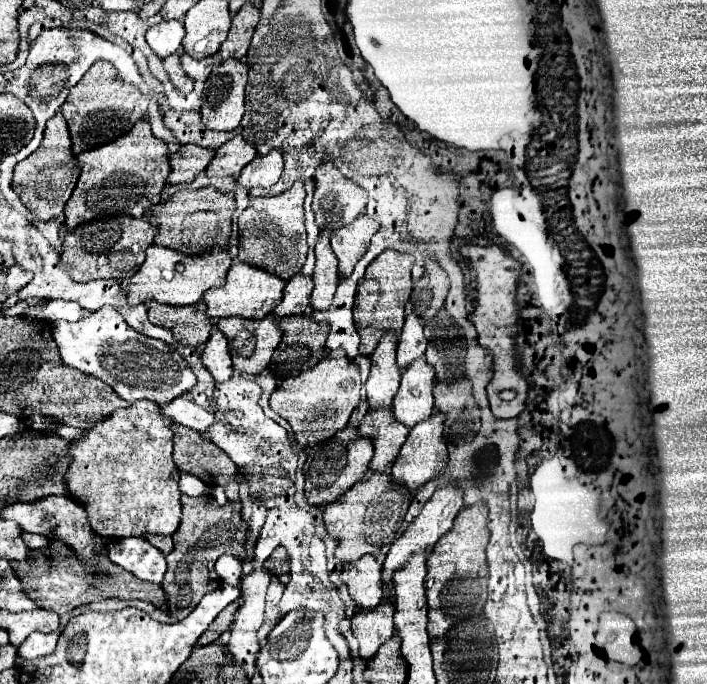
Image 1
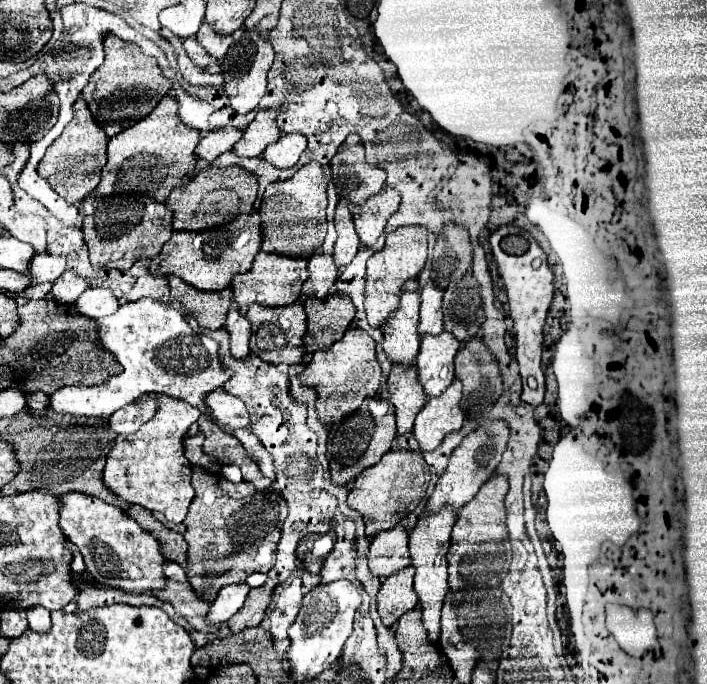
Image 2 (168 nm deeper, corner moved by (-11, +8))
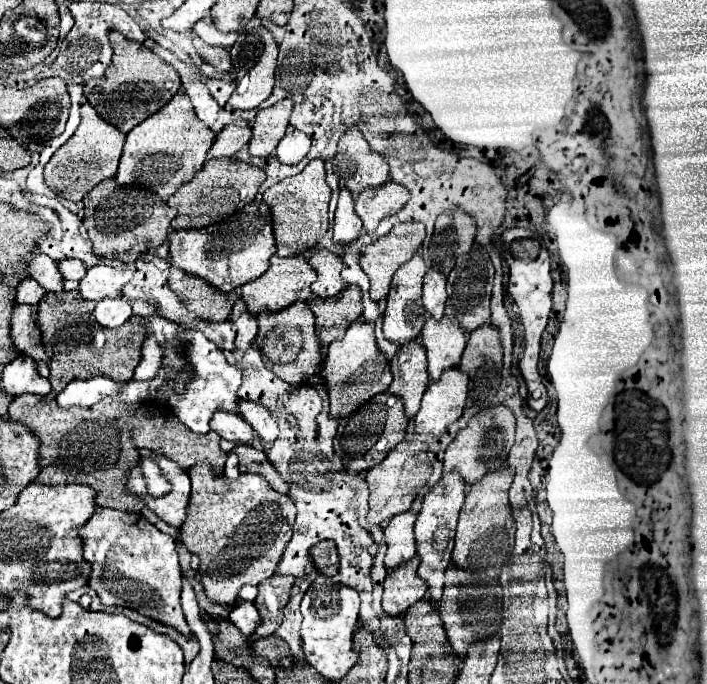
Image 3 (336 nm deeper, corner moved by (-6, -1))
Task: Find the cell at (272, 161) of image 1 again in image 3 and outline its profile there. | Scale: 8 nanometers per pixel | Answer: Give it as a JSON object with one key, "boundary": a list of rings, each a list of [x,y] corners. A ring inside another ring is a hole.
{"boundary":[[[289,129],[287,135],[277,145],[277,157],[285,165],[297,165],[307,155],[309,147],[311,147],[311,139],[303,135],[303,131]]]}

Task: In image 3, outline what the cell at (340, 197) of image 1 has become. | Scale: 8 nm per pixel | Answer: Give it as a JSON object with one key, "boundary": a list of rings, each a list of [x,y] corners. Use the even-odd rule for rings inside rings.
{"boundary":[[[349,127],[341,135],[333,171],[339,175],[339,183],[353,191],[353,195],[359,195],[367,187],[381,187],[389,179],[387,161],[379,161],[379,153],[371,149],[357,127]]]}

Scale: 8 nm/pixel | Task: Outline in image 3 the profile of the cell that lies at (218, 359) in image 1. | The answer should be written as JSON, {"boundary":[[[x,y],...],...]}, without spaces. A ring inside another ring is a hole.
{"boundary":[[[237,299],[233,313],[231,313],[231,321],[237,327],[237,339],[235,339],[235,351],[233,357],[239,361],[245,353],[245,349],[253,343],[255,335],[257,335],[257,319],[255,315],[251,315],[247,311],[247,305],[243,303],[243,299]]]}

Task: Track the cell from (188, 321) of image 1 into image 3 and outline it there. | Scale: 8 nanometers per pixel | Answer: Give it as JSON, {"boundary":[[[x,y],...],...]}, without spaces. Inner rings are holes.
{"boundary":[[[171,267],[169,285],[179,295],[179,299],[189,307],[189,311],[193,311],[201,319],[215,323],[227,321],[231,315],[231,307],[237,301],[235,291],[215,291],[211,283],[199,279],[197,275],[187,275],[185,271],[179,271],[179,267]]]}

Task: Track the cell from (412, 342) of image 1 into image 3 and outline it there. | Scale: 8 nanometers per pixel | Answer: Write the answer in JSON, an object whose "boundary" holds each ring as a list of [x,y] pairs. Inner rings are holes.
{"boundary":[[[429,269],[425,275],[423,283],[423,305],[429,311],[431,317],[441,319],[445,301],[447,301],[447,291],[445,291],[445,273],[439,269]]]}

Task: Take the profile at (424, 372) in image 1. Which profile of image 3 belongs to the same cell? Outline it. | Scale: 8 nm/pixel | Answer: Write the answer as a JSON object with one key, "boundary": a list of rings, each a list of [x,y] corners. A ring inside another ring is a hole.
{"boundary":[[[427,319],[421,329],[421,341],[427,351],[429,377],[439,379],[449,367],[457,367],[467,343],[467,333],[455,319]]]}

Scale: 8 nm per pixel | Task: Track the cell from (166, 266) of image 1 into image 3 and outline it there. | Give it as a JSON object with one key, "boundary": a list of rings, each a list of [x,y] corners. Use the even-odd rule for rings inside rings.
{"boundary":[[[257,195],[241,211],[215,225],[203,229],[177,229],[169,235],[169,239],[171,265],[207,279],[213,287],[223,293],[229,293],[263,275],[269,269],[269,259],[277,251],[271,211],[263,203],[261,195]]]}

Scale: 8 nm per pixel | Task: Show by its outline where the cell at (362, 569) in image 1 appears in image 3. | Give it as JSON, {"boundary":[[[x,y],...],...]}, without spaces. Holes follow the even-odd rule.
{"boundary":[[[409,509],[401,515],[395,515],[389,525],[385,527],[385,537],[387,537],[387,555],[385,555],[385,565],[387,569],[395,569],[409,561],[417,551],[415,551],[415,533],[413,525],[417,519],[417,511]]]}

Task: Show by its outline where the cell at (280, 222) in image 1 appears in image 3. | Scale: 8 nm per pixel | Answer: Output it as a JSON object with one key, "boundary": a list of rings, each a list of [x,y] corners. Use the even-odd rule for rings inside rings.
{"boundary":[[[311,159],[307,167],[293,177],[287,177],[263,193],[263,201],[269,205],[277,237],[277,255],[297,255],[315,249],[319,239],[327,233],[331,187],[325,181],[325,167],[321,159]]]}

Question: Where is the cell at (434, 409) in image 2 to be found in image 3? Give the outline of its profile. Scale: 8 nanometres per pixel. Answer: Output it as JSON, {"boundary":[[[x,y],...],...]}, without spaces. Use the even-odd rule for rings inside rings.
{"boundary":[[[457,367],[443,371],[437,381],[431,381],[421,409],[415,415],[415,433],[417,435],[441,435],[449,423],[457,421],[465,409],[469,391],[469,379]]]}

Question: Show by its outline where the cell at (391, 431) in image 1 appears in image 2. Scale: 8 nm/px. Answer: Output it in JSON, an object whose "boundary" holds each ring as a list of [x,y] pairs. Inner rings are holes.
{"boundary":[[[392,366],[392,372],[388,376],[386,386],[376,396],[378,400],[386,400],[396,410],[396,434],[402,436],[412,430],[416,414],[426,404],[426,394],[422,392],[418,378],[416,378],[416,366]]]}

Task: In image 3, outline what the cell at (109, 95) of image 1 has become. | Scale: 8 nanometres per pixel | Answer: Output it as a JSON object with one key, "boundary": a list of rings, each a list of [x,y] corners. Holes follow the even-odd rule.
{"boundary":[[[113,31],[109,39],[113,45],[111,65],[105,69],[103,77],[85,83],[85,97],[107,123],[115,125],[123,133],[129,133],[135,125],[171,101],[171,97],[181,89],[181,77],[173,65],[141,43],[127,39],[123,33]]]}

